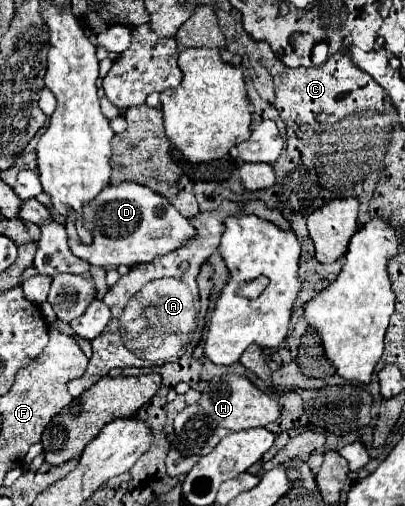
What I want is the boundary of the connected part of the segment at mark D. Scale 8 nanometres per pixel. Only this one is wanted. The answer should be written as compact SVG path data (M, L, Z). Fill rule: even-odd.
M122 182L118 186L106 186L96 200L92 200L82 214L84 226L92 230L94 242L90 246L82 244L74 220L66 222L68 230L68 242L74 256L86 260L94 266L136 266L142 262L150 262L160 254L168 254L180 246L184 246L188 240L196 238L196 228L190 224L188 218L184 218L168 198L152 192L150 188L144 188L136 182Z

